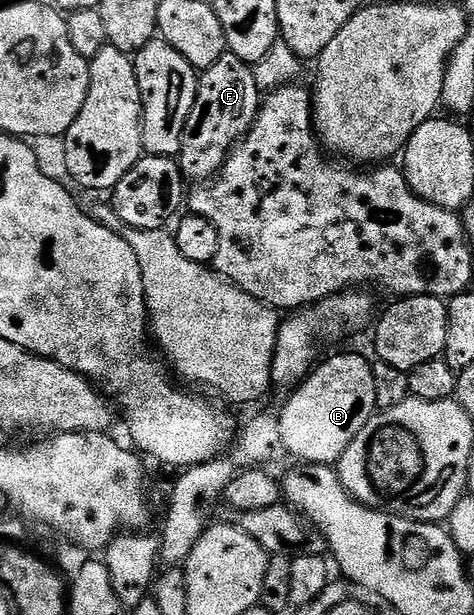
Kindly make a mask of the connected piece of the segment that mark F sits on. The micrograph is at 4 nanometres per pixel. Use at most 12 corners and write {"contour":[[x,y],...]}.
{"contour":[[226,51],[199,74],[178,154],[215,178],[256,122],[253,66]]}

